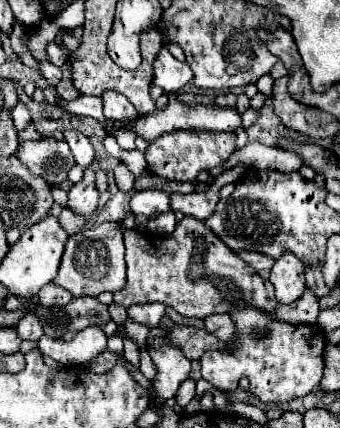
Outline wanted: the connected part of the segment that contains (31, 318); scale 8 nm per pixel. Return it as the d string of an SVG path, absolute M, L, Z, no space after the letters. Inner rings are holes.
M31 309L25 311L25 315L17 323L17 333L21 339L39 341L39 337L43 335L43 329L41 329L41 319L37 317L35 311L31 311Z

